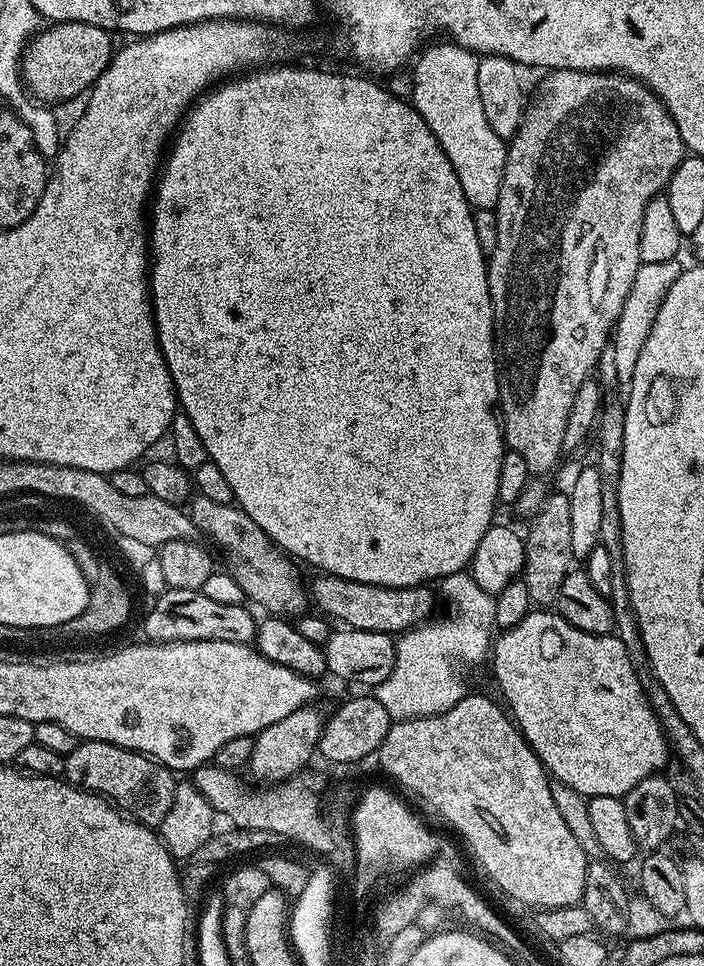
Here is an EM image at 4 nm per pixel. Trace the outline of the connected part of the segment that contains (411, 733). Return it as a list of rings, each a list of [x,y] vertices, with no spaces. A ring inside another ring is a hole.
[[[465,695],[463,700],[446,710],[441,716],[419,716],[413,720],[398,720],[392,725],[392,729],[386,734],[378,753],[378,761],[384,767],[384,772],[388,776],[393,776],[401,789],[409,788],[412,792],[417,792],[424,800],[429,800],[438,811],[444,815],[444,820],[452,824],[452,828],[468,843],[468,848],[472,851],[472,856],[484,867],[484,872],[505,892],[508,896],[513,896],[520,904],[529,904],[532,910],[543,910],[545,908],[565,908],[571,904],[580,904],[584,898],[584,887],[586,886],[586,874],[590,859],[579,846],[578,840],[570,834],[570,829],[566,826],[565,819],[558,814],[558,809],[554,806],[551,797],[551,786],[553,781],[546,771],[543,762],[534,754],[534,750],[524,740],[524,735],[510,719],[509,713],[505,711],[499,703],[495,704],[488,696]]]

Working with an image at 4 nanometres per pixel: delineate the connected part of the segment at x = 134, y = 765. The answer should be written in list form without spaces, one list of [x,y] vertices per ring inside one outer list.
[[[81,740],[78,746],[74,746],[74,751],[65,756],[63,779],[85,792],[104,797],[131,819],[149,826],[159,826],[162,818],[166,818],[166,810],[170,810],[174,802],[174,790],[178,783],[173,769],[158,763],[151,756],[97,740]]]

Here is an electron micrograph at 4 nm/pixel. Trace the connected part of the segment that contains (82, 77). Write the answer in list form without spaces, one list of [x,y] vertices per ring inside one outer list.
[[[52,22],[41,27],[20,57],[20,71],[27,91],[37,101],[52,106],[59,100],[74,99],[79,92],[87,93],[112,60],[114,43],[111,39],[108,29],[82,22]]]

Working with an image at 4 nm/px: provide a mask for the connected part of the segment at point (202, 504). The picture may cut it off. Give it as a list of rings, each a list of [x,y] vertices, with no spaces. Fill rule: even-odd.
[[[199,494],[191,497],[190,515],[201,533],[205,532],[206,535],[212,536],[213,542],[218,547],[225,548],[229,552],[227,571],[231,572],[234,582],[238,582],[238,586],[242,586],[245,597],[249,601],[253,600],[253,602],[251,601],[253,605],[261,604],[266,610],[265,613],[281,618],[299,618],[309,611],[310,588],[306,580],[300,577],[299,570],[296,569],[297,561],[277,548],[276,543],[264,533],[262,526],[258,526],[258,522],[254,522],[254,518],[246,515],[235,503],[213,502],[210,498]]]

